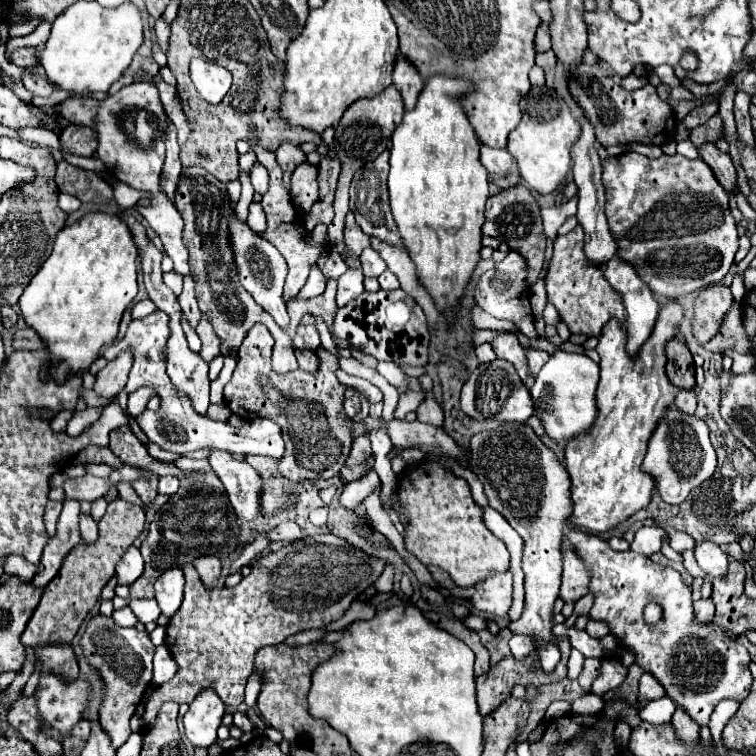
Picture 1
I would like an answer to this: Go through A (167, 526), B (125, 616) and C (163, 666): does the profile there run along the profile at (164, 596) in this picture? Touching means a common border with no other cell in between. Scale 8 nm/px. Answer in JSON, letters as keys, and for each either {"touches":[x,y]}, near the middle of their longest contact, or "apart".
{"A":{"touches":[161,575]},"B":"apart","C":"apart"}

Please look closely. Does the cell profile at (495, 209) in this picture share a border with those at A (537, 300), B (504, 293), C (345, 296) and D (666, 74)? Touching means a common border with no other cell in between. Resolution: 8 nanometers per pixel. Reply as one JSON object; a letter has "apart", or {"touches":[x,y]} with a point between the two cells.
{"A":{"touches":[537,279]},"B":{"touches":[526,266]},"C":"apart","D":"apart"}

